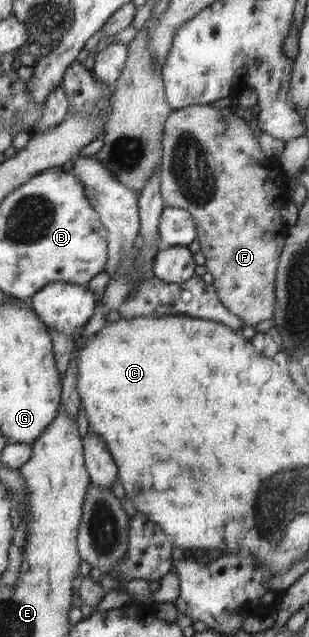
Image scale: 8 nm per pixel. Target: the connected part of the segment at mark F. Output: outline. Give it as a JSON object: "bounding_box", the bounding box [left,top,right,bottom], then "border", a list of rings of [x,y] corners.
{"bounding_box":[159,105,289,327],"border":[[[197,105],[188,106],[178,110],[172,110],[166,123],[164,124],[164,135],[162,138],[163,154],[161,162],[159,163],[159,177],[160,177],[160,193],[166,206],[186,209],[194,215],[198,227],[198,241],[200,241],[200,251],[205,257],[205,266],[208,276],[212,278],[214,286],[217,287],[218,296],[222,303],[229,308],[232,314],[238,316],[244,322],[244,326],[251,325],[256,327],[261,321],[271,319],[274,315],[276,295],[275,295],[275,277],[277,267],[279,264],[279,257],[285,243],[286,233],[288,233],[288,227],[284,225],[282,217],[280,217],[280,207],[284,208],[284,201],[288,201],[289,195],[288,177],[283,169],[274,169],[274,165],[279,165],[277,157],[270,159],[266,157],[266,153],[262,151],[258,139],[254,137],[254,131],[252,127],[242,119],[238,117],[238,110],[233,111],[233,108],[227,107],[218,109],[209,105]]]}

